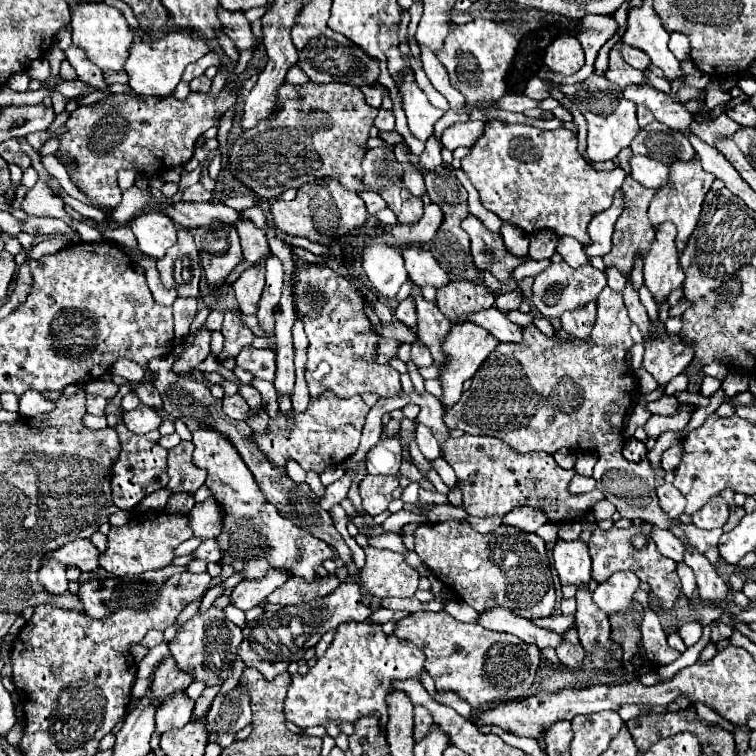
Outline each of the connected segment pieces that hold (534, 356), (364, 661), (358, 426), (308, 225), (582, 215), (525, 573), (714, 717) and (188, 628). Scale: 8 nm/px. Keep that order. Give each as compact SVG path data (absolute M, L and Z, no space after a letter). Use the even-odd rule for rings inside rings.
M607 286L607 288L599 294L599 298L597 298L597 320L595 320L595 326L593 326L591 336L585 338L585 340L579 340L579 338L573 338L573 336L571 336L569 340L561 340L561 338L557 338L557 336L549 338L549 336L541 334L535 326L525 326L525 328L523 328L523 340L521 340L521 342L517 342L517 344L513 344L513 342L499 342L499 344L497 344L497 348L487 356L487 362L483 362L483 366L479 366L479 370L477 370L477 374L475 374L475 378L473 378L471 388L463 392L463 398L457 402L457 406L453 406L449 412L445 412L443 422L445 422L445 426L447 426L449 430L459 428L459 430L463 430L465 434L495 436L495 438L499 438L499 440L505 440L513 450L523 452L523 454L525 454L525 452L547 452L547 454L555 454L559 448L569 448L569 450L597 450L597 454L599 454L599 462L595 464L595 482L597 482L597 488L603 492L603 496L605 496L611 504L615 504L615 508L617 508L617 512L621 514L621 518L651 522L651 524L657 524L659 528L669 528L669 526L673 526L673 524L683 526L683 532L687 534L689 544L691 544L693 548L697 548L699 552L707 552L709 548L718 546L719 538L721 538L721 534L724 533L723 530L721 528L709 531L701 530L701 528L693 526L693 524L681 524L679 520L669 520L667 514L663 514L663 510L659 510L659 500L655 498L655 474L653 474L651 464L649 464L647 460L637 462L637 464L635 464L635 462L627 462L627 460L621 456L621 436L623 436L625 416L627 416L627 411L633 403L633 389L635 389L634 377L631 376L629 366L627 366L625 361L627 360L627 352L629 352L631 346L633 346L633 340L631 340L631 336L629 336L629 326L631 326L631 320L629 320L629 316L627 316L627 308L623 306L621 294L619 294L619 292L613 292L609 286Z
M371 620L365 622L343 622L337 626L335 636L331 646L327 648L325 656L317 660L317 664L301 678L299 674L293 674L291 678L291 686L287 690L287 698L285 698L285 718L291 720L295 726L299 728L307 728L307 726L323 726L327 722L327 718L333 718L337 724L347 720L347 722L355 722L361 716L367 714L381 714L381 724L387 724L387 704L385 698L387 694L393 690L391 680L393 678L419 678L421 670L423 670L423 652L415 646L415 644L401 644L399 638L389 636L383 632L381 624L375 624Z
M321 394L319 398L309 400L305 412L291 410L289 416L279 412L275 418L269 418L265 432L251 432L251 440L275 468L285 470L287 460L295 460L305 472L323 472L329 466L343 464L355 454L367 412L369 406L361 396L341 400L335 394Z
M325 178L319 182L303 184L297 190L297 198L293 202L281 202L275 200L271 206L271 214L275 220L275 226L291 236L303 236L311 242L329 244L335 238L345 236L349 230L363 226L367 220L367 210L363 206L363 200L357 192L347 190L339 184L335 178Z
M491 120L485 124L485 132L471 148L471 154L461 160L461 170L469 176L471 184L479 192L481 204L489 212L497 214L503 222L509 222L527 234L549 230L557 236L571 236L583 246L591 244L587 234L591 218L611 206L615 190L619 190L625 180L625 172L619 166L611 172L601 172L581 160L581 156L577 154L577 136L571 130L561 128L545 132L533 126L505 124L499 120Z
M451 520L443 524L419 524L415 530L415 552L429 570L477 612L487 606L507 606L515 614L535 620L553 614L555 588L545 542L537 534L513 526L499 526L489 534L475 532L467 522ZM493 560L513 560L513 568L501 570Z
M700 702L694 703L692 706L696 709L697 714L701 718L707 720L708 722L718 723L724 729L734 733L735 726L731 722L725 720L723 717L719 716L719 714L710 709L708 706Z
M211 606L205 612L197 612L185 624L179 624L177 636L169 642L169 650L183 672L193 672L195 678L207 678L207 686L213 686L221 684L231 674L241 640L241 630L227 620L223 610Z

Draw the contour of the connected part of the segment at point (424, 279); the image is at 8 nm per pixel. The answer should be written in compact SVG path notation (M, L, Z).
M405 246L403 250L403 260L405 260L405 270L409 278L417 286L445 286L449 282L449 276L443 272L443 268L437 264L433 254L421 246Z

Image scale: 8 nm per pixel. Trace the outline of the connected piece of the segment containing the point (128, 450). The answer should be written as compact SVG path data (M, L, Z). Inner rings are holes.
M119 420L115 426L121 442L121 452L119 458L111 466L111 492L113 492L113 504L119 510L133 510L145 496L161 490L167 486L169 476L167 476L167 450L159 446L159 430L153 430L149 434L133 434L127 430L127 426Z

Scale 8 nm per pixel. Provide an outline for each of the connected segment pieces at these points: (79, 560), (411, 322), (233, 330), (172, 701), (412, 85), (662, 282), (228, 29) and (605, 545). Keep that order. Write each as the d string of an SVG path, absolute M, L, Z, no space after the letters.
M71 540L63 548L59 548L57 552L47 554L43 560L55 558L55 560L63 562L65 566L73 564L83 572L91 572L91 570L99 568L99 556L101 554L91 540Z
M411 298L399 302L399 306L397 306L397 310L395 310L395 318L397 318L401 324L405 324L405 326L415 328L417 318L415 318L415 304L411 302Z
M227 308L225 310L225 322L221 328L225 336L225 348L219 356L219 362L223 362L229 356L237 356L243 346L249 346L255 338L251 328L241 320L241 310L239 308Z
M185 690L173 692L171 696L167 696L167 698L159 704L159 710L157 710L157 716L155 716L157 732L163 734L163 732L167 732L167 730L185 726L185 724L191 720L193 708L195 708L195 700L191 700L191 698L185 694Z
M395 46L391 50L385 52L387 54L387 68L389 74L393 76L393 80L399 84L399 92L403 96L403 110L407 114L409 120L409 130L415 138L419 138L421 142L425 142L431 134L433 134L433 126L435 122L445 114L443 110L435 108L427 96L423 94L423 90L417 86L413 72L407 70L405 72L405 60L401 50Z
M663 222L655 228L655 240L651 250L645 254L645 286L653 292L657 304L667 300L673 288L679 288L685 274L679 264L679 250L675 246L677 228L671 222Z
M219 6L217 14L219 14L219 22L223 26L223 32L233 40L237 50L247 50L255 44L255 36L251 32L251 26L249 26L247 18L243 16L243 12L229 12Z
M639 524L632 525L627 530L619 530L619 528L611 528L611 530L601 530L601 528L595 528L593 536L591 536L591 542L589 542L589 552L591 552L591 558L593 558L593 580L597 580L599 584L605 582L613 572L619 572L619 570L631 570L637 574L637 578L641 582L647 582L651 586L651 592L659 598L659 604L661 604L661 610L663 612L669 612L673 608L673 602L677 600L677 596L681 594L681 582L679 582L679 576L677 576L677 564L669 558L665 558L655 542L649 538L649 544L643 548L643 550L637 550L631 546L631 536L635 534L645 534L649 536L651 534L651 524Z

